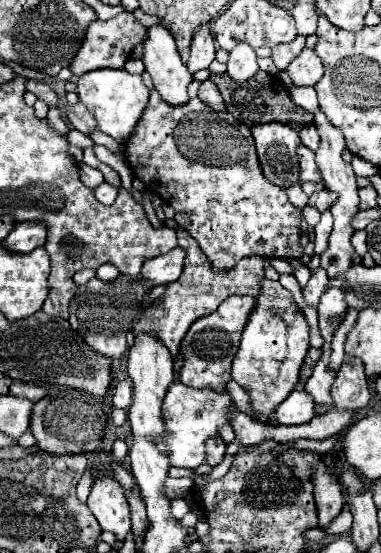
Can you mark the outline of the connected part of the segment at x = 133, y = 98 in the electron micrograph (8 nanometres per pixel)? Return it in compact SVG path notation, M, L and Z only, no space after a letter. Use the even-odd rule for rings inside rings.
M96 69L78 79L78 95L80 101L94 113L98 129L110 137L114 137L120 145L128 143L132 131L136 129L146 105L150 91L144 85L140 75L132 75L126 69Z

